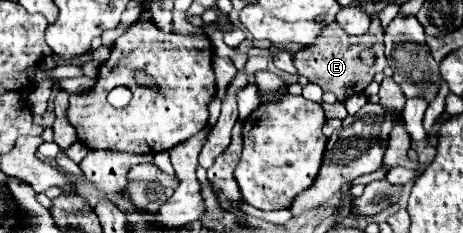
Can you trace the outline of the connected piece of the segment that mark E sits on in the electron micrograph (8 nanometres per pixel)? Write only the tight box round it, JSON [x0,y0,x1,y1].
[293,22,387,102]

